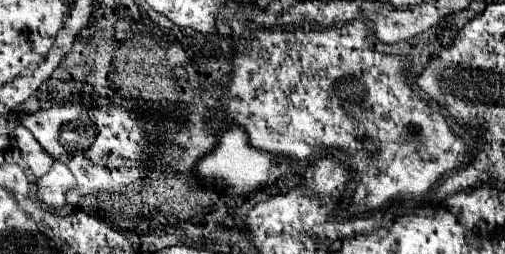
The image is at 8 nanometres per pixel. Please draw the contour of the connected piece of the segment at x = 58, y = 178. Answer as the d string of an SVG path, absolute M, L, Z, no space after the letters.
M55 162L51 172L37 180L39 200L53 208L63 208L67 204L65 194L71 188L75 188L75 176L71 176L71 170L63 162Z

